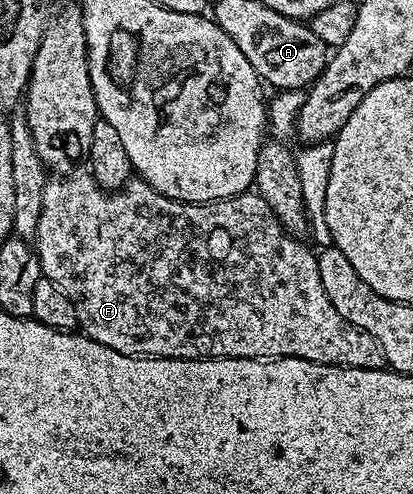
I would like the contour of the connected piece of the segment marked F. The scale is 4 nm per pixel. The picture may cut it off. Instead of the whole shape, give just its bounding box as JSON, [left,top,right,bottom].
[34,173,385,370]

